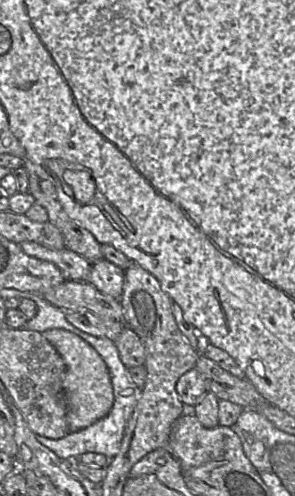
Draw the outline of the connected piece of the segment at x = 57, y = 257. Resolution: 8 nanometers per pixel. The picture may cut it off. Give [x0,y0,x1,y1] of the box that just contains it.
[19,241,91,281]

